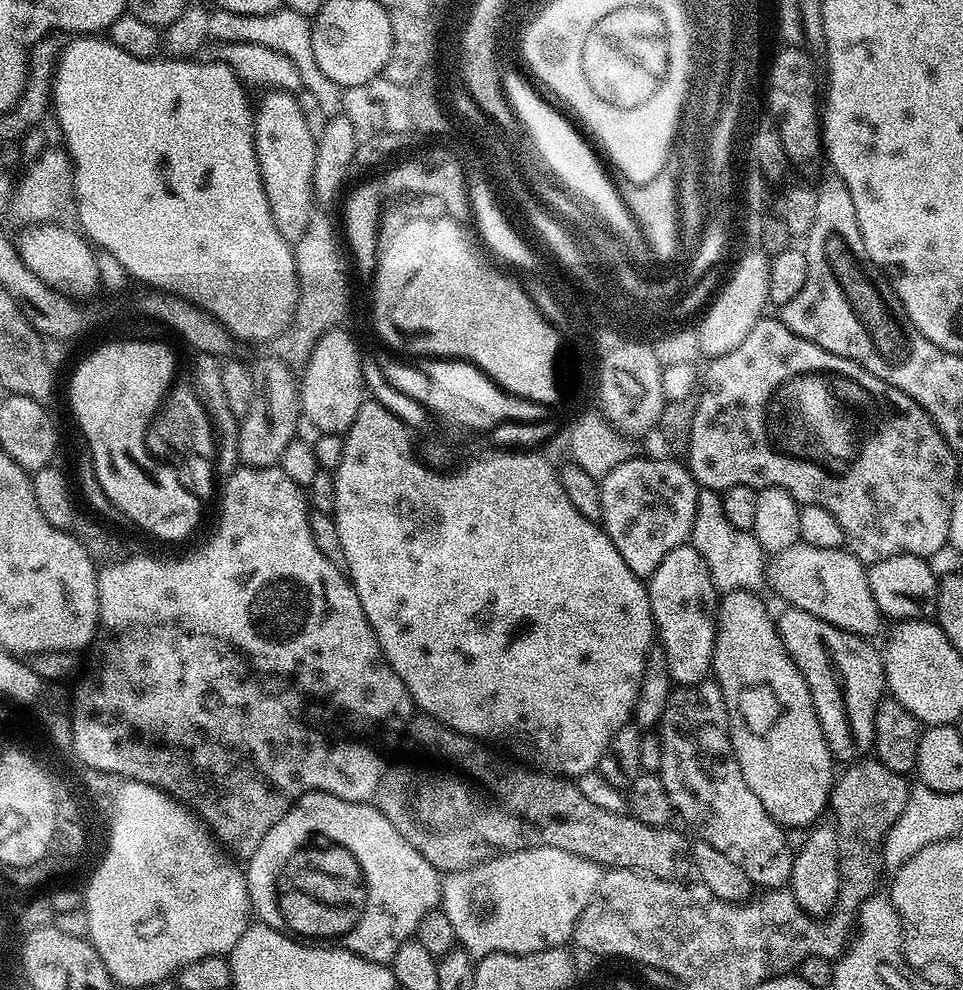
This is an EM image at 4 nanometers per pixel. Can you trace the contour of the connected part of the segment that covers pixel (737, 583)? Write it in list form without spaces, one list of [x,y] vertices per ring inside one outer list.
[[[716,490],[697,491],[690,543],[712,569],[712,586],[717,593],[759,591],[759,587],[766,582],[766,558],[763,548],[749,531],[730,524],[722,510],[720,498],[721,493]]]

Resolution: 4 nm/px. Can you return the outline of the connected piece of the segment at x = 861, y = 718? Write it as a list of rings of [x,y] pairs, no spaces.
[[[785,607],[784,613],[778,616],[778,631],[794,666],[808,683],[810,698],[814,702],[814,710],[818,714],[818,722],[822,726],[822,734],[826,738],[828,748],[837,761],[859,762],[869,755],[874,748],[874,714],[880,700],[886,696],[884,679],[884,658],[879,647],[872,645],[871,639],[856,636],[853,632],[842,630],[838,626],[830,626],[830,622],[822,622],[822,618],[814,618],[814,614],[806,614],[806,610]]]

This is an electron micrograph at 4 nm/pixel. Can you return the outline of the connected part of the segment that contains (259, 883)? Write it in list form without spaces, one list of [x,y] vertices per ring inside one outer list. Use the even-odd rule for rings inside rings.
[[[307,792],[293,804],[291,810],[272,827],[270,834],[262,838],[262,846],[258,846],[258,850],[254,850],[254,854],[246,862],[246,879],[251,911],[255,915],[257,912],[260,915],[257,917],[263,923],[270,925],[274,930],[284,932],[287,936],[299,938],[301,941],[345,948],[348,952],[356,952],[362,958],[379,964],[388,964],[392,961],[398,946],[402,946],[407,940],[417,935],[417,928],[426,914],[441,907],[441,873],[436,871],[433,864],[426,862],[426,858],[422,858],[422,854],[418,854],[418,850],[414,850],[414,846],[410,846],[410,842],[406,842],[406,838],[402,838],[402,834],[398,834],[394,826],[390,826],[390,818],[383,816],[375,803],[346,802],[329,792]]]

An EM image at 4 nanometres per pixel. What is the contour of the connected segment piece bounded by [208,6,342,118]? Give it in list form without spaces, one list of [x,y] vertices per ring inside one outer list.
[[[283,6],[270,14],[234,14],[212,10],[208,13],[208,35],[213,41],[222,44],[241,44],[254,42],[262,46],[270,46],[270,50],[278,50],[278,54],[286,54],[294,66],[298,66],[300,83],[303,91],[309,92],[320,103],[320,108],[325,112],[325,117],[337,115],[342,108],[342,89],[326,74],[322,74],[322,66],[314,59],[314,42],[312,41],[312,26],[309,17],[294,14],[294,10]]]

